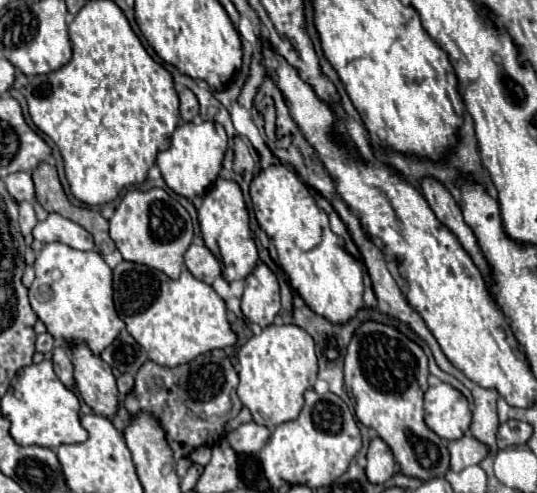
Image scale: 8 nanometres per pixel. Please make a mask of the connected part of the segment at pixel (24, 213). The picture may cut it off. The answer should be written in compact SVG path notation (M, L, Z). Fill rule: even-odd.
M27 201L19 203L19 225L21 225L21 233L23 235L31 235L33 227L37 225L37 217L35 217L33 205L27 203Z

